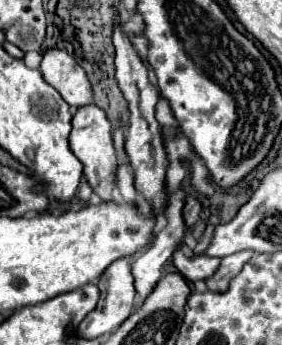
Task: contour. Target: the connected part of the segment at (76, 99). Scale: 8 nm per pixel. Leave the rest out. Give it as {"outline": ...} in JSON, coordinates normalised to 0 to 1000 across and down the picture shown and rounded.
{"outline":[[[167,142],[145,177],[145,212],[174,246],[188,246],[252,310],[294,310],[323,299],[330,264],[301,206],[273,188],[259,159],[223,142]]]}

